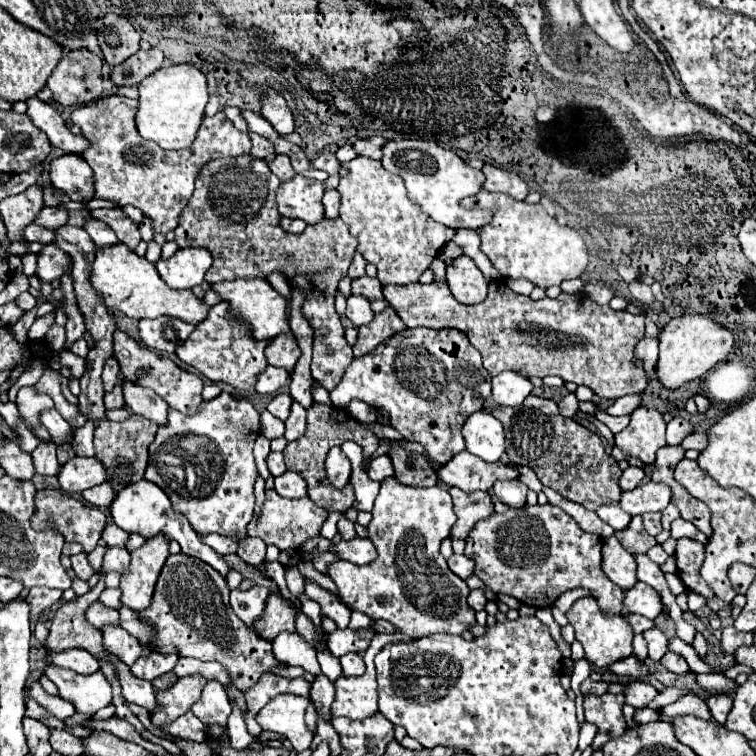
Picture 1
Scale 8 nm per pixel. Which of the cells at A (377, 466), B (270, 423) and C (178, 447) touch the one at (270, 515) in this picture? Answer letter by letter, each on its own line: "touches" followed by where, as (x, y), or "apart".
A: apart
B: apart
C: touches (247, 526)

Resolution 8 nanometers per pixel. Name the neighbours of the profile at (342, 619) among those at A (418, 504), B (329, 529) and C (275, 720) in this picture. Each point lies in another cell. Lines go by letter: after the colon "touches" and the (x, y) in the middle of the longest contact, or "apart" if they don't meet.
A: touches (346, 605)
B: apart
C: apart

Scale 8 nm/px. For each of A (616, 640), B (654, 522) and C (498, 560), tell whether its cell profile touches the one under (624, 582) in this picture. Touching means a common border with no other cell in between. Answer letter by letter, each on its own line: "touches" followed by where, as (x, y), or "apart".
A: apart
B: apart
C: touches (604, 572)

